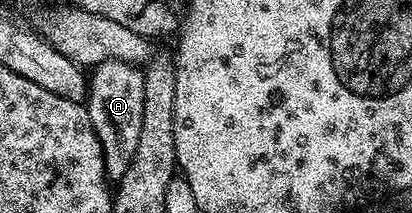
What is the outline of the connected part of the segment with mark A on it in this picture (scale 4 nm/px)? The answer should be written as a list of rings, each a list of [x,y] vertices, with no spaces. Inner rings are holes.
[[[109,60],[94,65],[88,76],[88,95],[84,101],[88,114],[92,118],[92,130],[100,138],[104,150],[104,166],[111,181],[121,180],[124,170],[132,166],[132,154],[136,154],[136,142],[140,142],[140,122],[144,120],[144,71],[137,64]]]

